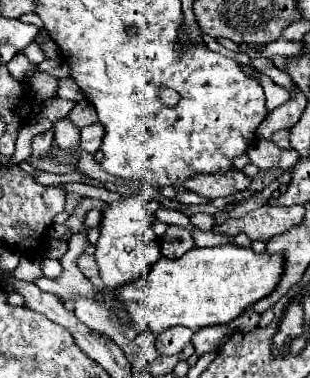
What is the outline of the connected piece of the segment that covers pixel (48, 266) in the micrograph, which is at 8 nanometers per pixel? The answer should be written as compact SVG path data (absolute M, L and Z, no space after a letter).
M44 259L42 261L42 273L48 279L58 279L62 275L62 265L58 259Z

